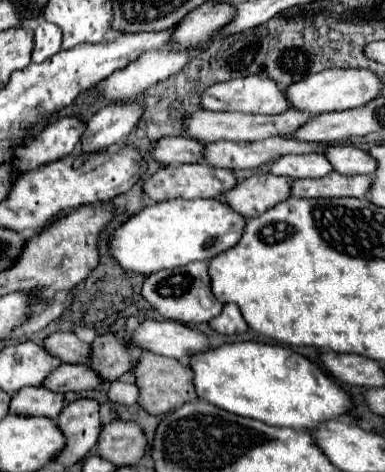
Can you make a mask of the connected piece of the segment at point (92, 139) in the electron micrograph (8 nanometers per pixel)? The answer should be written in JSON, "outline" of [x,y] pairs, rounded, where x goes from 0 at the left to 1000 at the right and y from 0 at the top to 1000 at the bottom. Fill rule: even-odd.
{"outline":[[[322,218],[322,222],[275,222],[249,244],[223,256],[223,278],[208,294],[218,324],[192,328],[192,358],[213,350],[234,328],[275,320],[306,303],[322,303],[338,278],[353,269],[364,252],[364,222],[358,218]]]}

